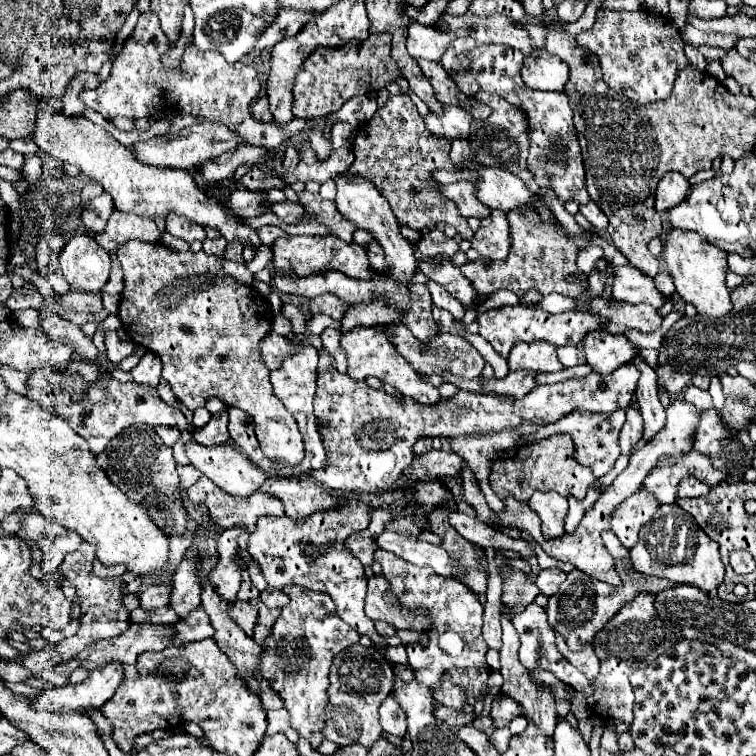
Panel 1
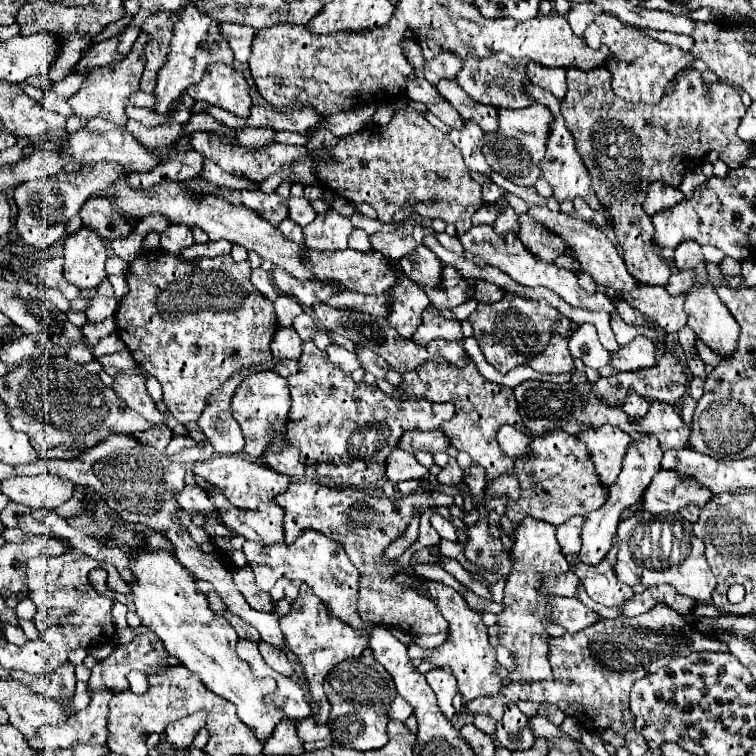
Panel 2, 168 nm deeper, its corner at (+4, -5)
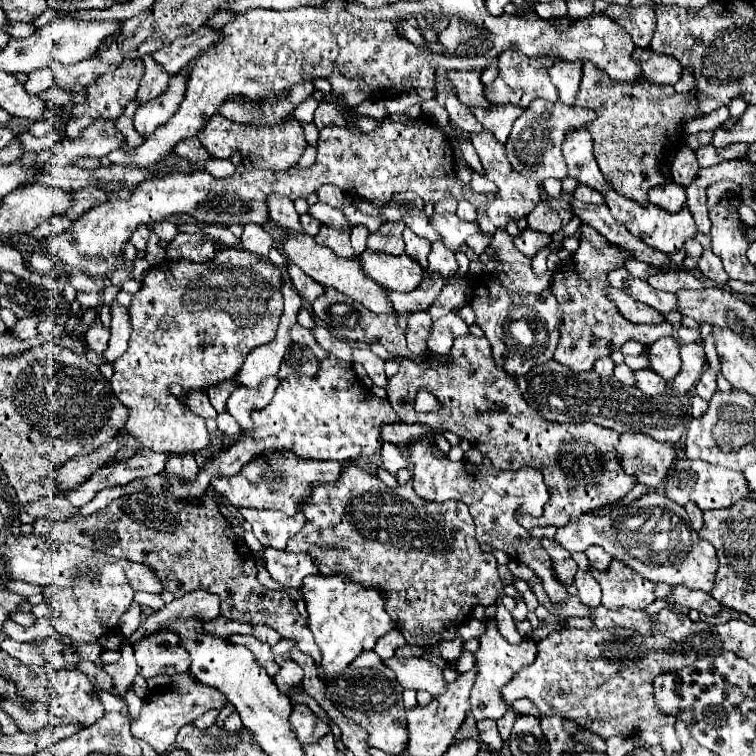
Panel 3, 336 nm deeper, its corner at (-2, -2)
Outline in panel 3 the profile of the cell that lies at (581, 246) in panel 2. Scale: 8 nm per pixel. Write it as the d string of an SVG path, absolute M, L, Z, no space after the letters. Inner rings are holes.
M629 278L627 288L623 288L627 294L635 296L639 302L655 308L659 314L669 314L677 312L677 296L671 292L659 292L651 288L645 280L639 278Z

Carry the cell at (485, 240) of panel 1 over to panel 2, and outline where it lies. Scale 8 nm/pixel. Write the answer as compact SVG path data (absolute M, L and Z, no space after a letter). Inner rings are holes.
M479 225L479 227L471 227L461 237L461 243L475 257L483 259L487 265L493 265L493 267L501 269L513 281L517 281L517 283L521 283L525 287L539 287L539 285L543 285L543 287L551 289L553 293L557 293L571 307L589 309L589 311L607 311L609 315L615 311L615 305L603 293L589 293L583 287L579 287L577 273L573 273L569 269L561 269L561 267L557 267L553 263L541 263L539 259L533 259L533 255L529 255L529 251L523 247L521 239L517 235L513 235L513 231L509 231L505 235L497 235L491 225Z

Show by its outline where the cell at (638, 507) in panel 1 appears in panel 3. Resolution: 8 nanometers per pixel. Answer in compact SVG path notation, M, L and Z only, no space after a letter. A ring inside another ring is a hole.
M678 459L678 463L691 463L687 472L671 472L667 478L667 490L665 494L675 500L677 504L687 504L689 500L695 502L701 510L711 510L711 508L727 508L735 504L737 500L743 500L751 494L751 488L743 476L743 472L727 470L721 466L711 466L710 463L699 459Z

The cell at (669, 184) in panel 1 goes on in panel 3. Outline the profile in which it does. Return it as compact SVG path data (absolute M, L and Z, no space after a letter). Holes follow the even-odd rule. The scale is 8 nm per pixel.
M675 182L655 186L649 190L649 202L667 212L679 212L685 206L685 188Z

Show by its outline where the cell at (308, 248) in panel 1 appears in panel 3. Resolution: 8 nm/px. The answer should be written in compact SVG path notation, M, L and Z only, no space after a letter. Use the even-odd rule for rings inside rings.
M365 250L359 260L363 260L363 268L367 268L367 274L377 284L383 284L383 288L387 290L413 292L425 278L423 266L407 254L391 256Z

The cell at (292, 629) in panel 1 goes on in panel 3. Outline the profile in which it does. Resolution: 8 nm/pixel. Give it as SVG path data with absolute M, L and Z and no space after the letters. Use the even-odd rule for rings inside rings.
M307 576L301 586L301 594L307 602L309 628L315 642L323 652L325 676L331 680L341 668L347 668L361 652L373 650L375 642L395 628L395 622L385 612L385 600L379 586L369 588L359 582L349 580L347 576Z

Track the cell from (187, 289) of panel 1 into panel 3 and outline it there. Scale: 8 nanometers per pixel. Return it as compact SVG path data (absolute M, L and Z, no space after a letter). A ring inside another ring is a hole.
M221 248L215 260L209 260L207 264L191 264L191 260L179 260L175 264L165 262L145 276L141 290L133 294L129 306L133 328L129 348L113 364L115 374L111 378L111 388L117 400L129 410L123 430L137 438L141 450L179 454L187 448L201 450L209 444L205 424L201 426L199 416L191 414L181 402L185 401L187 390L191 388L209 388L235 378L247 354L275 338L277 324L283 314L281 284L283 278L275 264L241 248ZM171 384L181 386L181 402L169 392Z

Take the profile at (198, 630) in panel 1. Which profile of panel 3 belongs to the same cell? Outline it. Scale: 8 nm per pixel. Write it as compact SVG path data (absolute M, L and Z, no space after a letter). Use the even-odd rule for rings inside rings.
M175 632L151 634L137 642L135 659L138 674L144 678L184 673L191 664L189 654L179 644L179 636Z

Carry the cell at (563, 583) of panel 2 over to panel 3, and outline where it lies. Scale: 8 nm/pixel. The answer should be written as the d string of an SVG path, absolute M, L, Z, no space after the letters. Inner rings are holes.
M577 572L575 576L575 586L579 590L579 598L585 606L589 608L597 608L601 604L601 588L597 584L597 580L591 574L585 572Z

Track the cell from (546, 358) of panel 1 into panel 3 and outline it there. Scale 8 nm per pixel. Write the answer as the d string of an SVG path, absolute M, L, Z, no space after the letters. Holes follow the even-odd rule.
M581 224L581 240L577 252L561 262L551 276L551 292L555 294L563 310L561 338L553 358L573 372L593 370L595 360L611 356L627 340L633 338L635 326L621 316L619 308L605 294L605 288L609 286L609 272L625 268L627 260L633 260L633 254L629 250L611 244L589 224Z

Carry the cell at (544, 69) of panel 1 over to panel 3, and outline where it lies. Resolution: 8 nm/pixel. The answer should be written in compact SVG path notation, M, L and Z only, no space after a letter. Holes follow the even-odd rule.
M561 60L559 64L551 68L549 76L555 88L559 90L559 100L563 104L575 104L577 92L581 86L581 76L583 76L583 62L581 60L575 60L575 62Z

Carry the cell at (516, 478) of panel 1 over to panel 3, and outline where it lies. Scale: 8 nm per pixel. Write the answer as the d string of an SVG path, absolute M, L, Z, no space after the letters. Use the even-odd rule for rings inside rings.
M471 334L461 336L459 340L455 340L447 358L449 358L449 366L441 366L441 368L423 368L421 364L415 364L413 360L405 358L399 364L399 372L389 380L387 398L403 422L409 422L409 412L413 414L411 424L423 422L423 414L411 410L411 408L413 408L413 402L415 402L413 398L415 398L417 390L425 388L441 402L439 410L427 412L427 426L451 430L461 440L467 440L473 448L477 448L483 456L491 456L495 462L503 462L503 468L507 468L507 470L517 470L523 466L537 468L545 478L551 500L543 506L541 518L517 516L517 520L519 520L519 524L523 524L523 528L531 530L535 526L563 526L563 524L567 524L567 520L579 516L579 512L587 512L587 510L595 512L607 504L619 502L635 486L635 482L637 482L635 476L625 474L625 470L619 462L619 454L615 448L619 442L619 434L609 428L591 424L591 422L583 422L583 424L575 426L575 424L549 422L543 416L539 416L523 400L523 396L517 388L515 376L511 376L509 372L505 372L501 366L495 364L495 360L491 356L491 346L487 344L487 338L477 338Z

